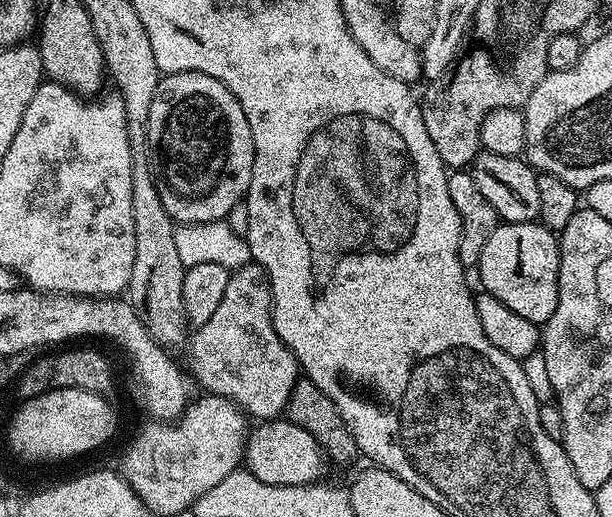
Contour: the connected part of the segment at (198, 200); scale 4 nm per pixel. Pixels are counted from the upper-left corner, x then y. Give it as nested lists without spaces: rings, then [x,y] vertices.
[[[207,73],[165,74],[159,80],[152,99],[146,144],[150,146],[160,203],[164,203],[164,211],[168,211],[178,225],[225,221],[232,207],[245,202],[254,166],[252,131],[248,127],[248,119],[244,119],[244,111],[236,95],[232,95],[232,91],[228,91],[220,79],[212,79],[212,75]]]

